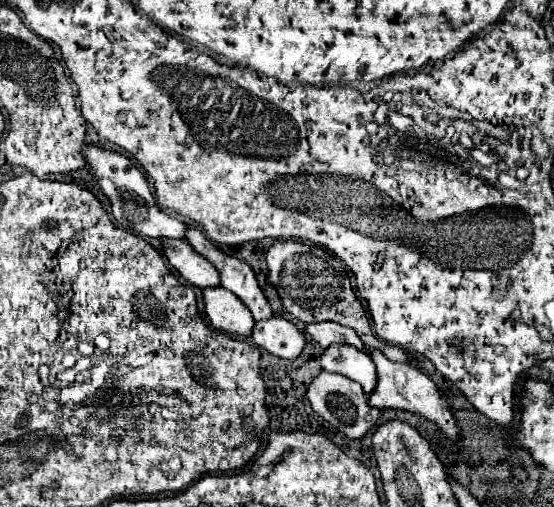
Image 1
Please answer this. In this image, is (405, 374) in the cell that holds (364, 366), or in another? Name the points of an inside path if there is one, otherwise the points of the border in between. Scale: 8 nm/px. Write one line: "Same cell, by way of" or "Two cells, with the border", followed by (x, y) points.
Two cells, with the border (368, 396), (376, 388), (378, 380), (376, 364), (369, 355)

